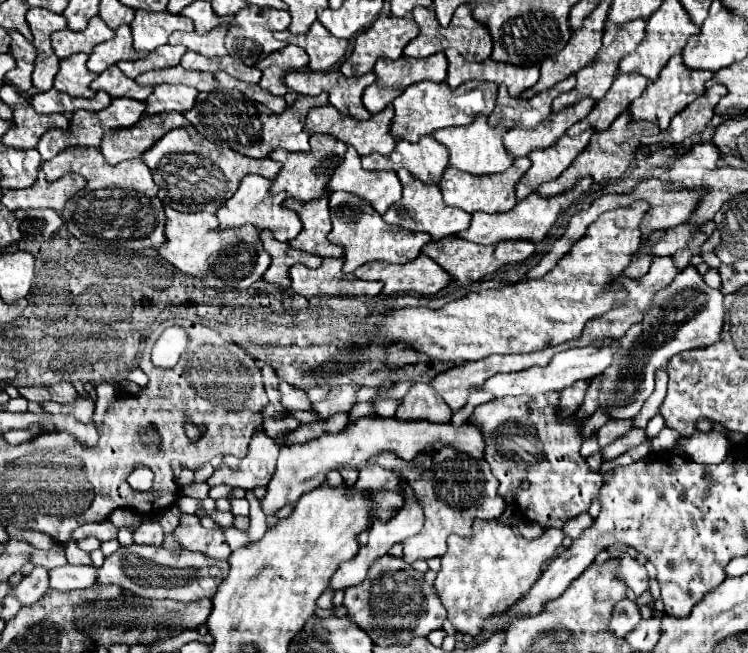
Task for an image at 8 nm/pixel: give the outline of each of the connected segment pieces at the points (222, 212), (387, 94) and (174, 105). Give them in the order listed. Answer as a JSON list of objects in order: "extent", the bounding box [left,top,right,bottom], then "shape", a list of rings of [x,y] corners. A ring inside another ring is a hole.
[{"extent":[217,176,301,242],"shape":[[[245,176],[237,188],[237,192],[217,210],[217,218],[221,222],[221,230],[229,230],[235,226],[243,226],[243,224],[253,224],[257,226],[257,230],[281,230],[281,242],[289,242],[293,240],[299,230],[301,230],[301,220],[297,218],[295,212],[285,210],[281,204],[285,200],[285,194],[269,194],[269,186],[271,182],[267,178],[261,176]]]},{"extent":[363,52,447,114],"shape":[[[443,52],[433,54],[433,56],[429,56],[429,58],[405,58],[405,56],[401,56],[401,58],[397,58],[397,60],[385,60],[385,58],[381,58],[381,60],[375,64],[373,72],[375,72],[375,76],[377,76],[377,78],[375,78],[377,82],[373,82],[371,86],[365,88],[365,92],[363,92],[363,106],[365,106],[371,114],[377,114],[377,112],[381,112],[387,104],[391,104],[407,86],[411,86],[411,84],[415,84],[415,82],[423,82],[423,80],[443,82],[445,76],[447,76],[447,58],[445,58]]]},{"extent":[147,84,197,114],"shape":[[[159,84],[155,86],[155,92],[147,98],[147,114],[163,114],[163,112],[185,112],[191,110],[197,98],[197,90],[191,86],[171,86],[171,84]]]}]

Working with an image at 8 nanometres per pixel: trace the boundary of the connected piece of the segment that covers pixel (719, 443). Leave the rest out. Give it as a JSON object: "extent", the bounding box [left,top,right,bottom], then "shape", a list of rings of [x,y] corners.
{"extent":[681,432,729,464],"shape":[[[695,432],[691,438],[681,438],[685,450],[693,462],[719,464],[729,454],[729,440],[721,432]]]}

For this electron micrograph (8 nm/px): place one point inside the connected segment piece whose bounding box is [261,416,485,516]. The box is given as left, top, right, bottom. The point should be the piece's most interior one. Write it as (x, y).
(301, 468)

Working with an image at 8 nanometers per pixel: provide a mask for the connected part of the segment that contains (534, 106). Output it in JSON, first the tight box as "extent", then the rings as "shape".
{"extent":[487,78,575,128],"shape":[[[567,78],[563,82],[559,82],[557,86],[553,86],[551,90],[537,94],[535,98],[529,100],[521,100],[521,98],[511,98],[507,94],[507,88],[501,84],[499,86],[499,98],[497,98],[497,106],[491,112],[491,116],[487,118],[489,126],[495,128],[533,128],[539,126],[543,120],[547,120],[547,116],[551,114],[551,102],[563,94],[569,92],[575,86],[575,78]]]}

